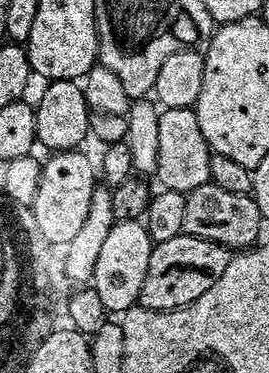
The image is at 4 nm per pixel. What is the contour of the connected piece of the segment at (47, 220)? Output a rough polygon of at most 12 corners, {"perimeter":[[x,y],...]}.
{"perimeter":[[82,150],[42,164],[32,209],[50,246],[80,231],[96,187]]}

